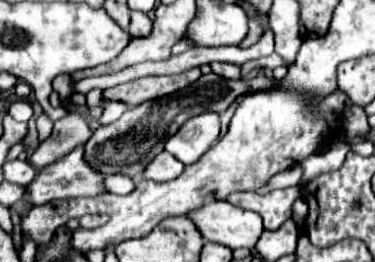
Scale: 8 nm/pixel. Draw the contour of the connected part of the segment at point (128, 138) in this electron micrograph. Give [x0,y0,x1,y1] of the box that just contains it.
[84,73,279,179]

